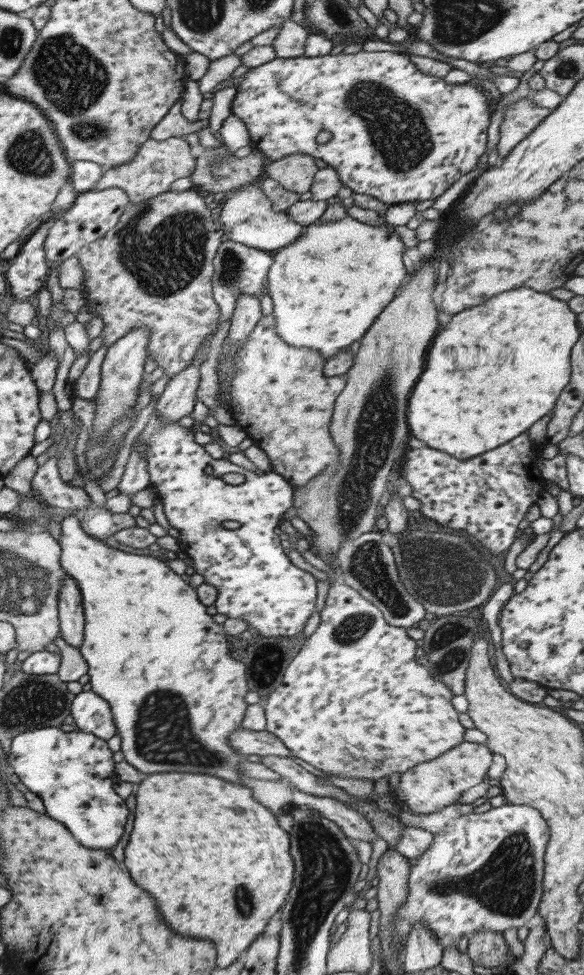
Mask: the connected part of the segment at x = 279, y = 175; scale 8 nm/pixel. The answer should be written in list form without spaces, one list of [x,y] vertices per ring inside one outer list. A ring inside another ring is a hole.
[[[290,154],[286,158],[267,162],[264,166],[264,177],[270,177],[286,190],[301,195],[311,190],[314,175],[318,171],[313,157],[306,154]]]

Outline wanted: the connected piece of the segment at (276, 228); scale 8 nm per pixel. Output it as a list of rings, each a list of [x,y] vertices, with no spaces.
[[[259,185],[228,191],[224,199],[217,222],[225,232],[226,239],[241,245],[273,253],[294,242],[305,229],[305,225],[294,222],[286,212],[275,212],[272,201],[261,191]]]

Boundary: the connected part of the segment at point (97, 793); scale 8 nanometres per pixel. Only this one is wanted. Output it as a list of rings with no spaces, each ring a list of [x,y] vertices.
[[[48,726],[16,735],[11,742],[8,763],[22,784],[42,799],[49,818],[61,822],[74,840],[92,850],[109,850],[114,849],[124,836],[124,824],[128,820],[126,801],[114,791],[117,775],[114,771],[113,752],[107,741],[93,734],[80,730],[65,732],[60,727]]]

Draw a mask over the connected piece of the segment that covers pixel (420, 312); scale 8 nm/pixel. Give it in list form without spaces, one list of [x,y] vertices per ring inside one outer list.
[[[424,259],[421,271],[415,270],[413,275],[409,274],[411,277],[404,283],[404,289],[402,293],[394,297],[394,300],[384,309],[384,312],[380,313],[380,316],[376,318],[376,322],[372,324],[372,328],[360,339],[360,347],[358,348],[358,354],[353,358],[353,366],[348,370],[344,376],[346,376],[346,387],[342,390],[342,393],[338,396],[335,401],[335,407],[333,416],[330,424],[330,435],[332,435],[332,440],[334,444],[339,448],[339,464],[337,467],[328,467],[323,470],[322,474],[316,475],[308,481],[304,488],[293,488],[294,498],[292,498],[292,503],[294,503],[293,508],[296,508],[297,516],[302,518],[306,524],[312,530],[312,536],[310,548],[315,548],[316,555],[320,557],[323,561],[329,562],[331,556],[337,557],[337,552],[341,547],[341,544],[345,542],[347,538],[358,538],[367,532],[376,530],[376,519],[381,514],[380,499],[382,495],[387,490],[387,484],[389,481],[389,476],[394,466],[395,460],[401,456],[401,452],[405,452],[408,446],[404,444],[408,440],[408,426],[404,426],[406,422],[406,404],[408,404],[408,396],[416,384],[416,380],[420,378],[422,370],[424,370],[424,362],[426,362],[426,352],[428,352],[428,346],[432,342],[432,338],[436,336],[436,330],[438,330],[438,310],[436,309],[436,304],[432,301],[432,292],[434,292],[437,279],[437,264],[436,260]]]

